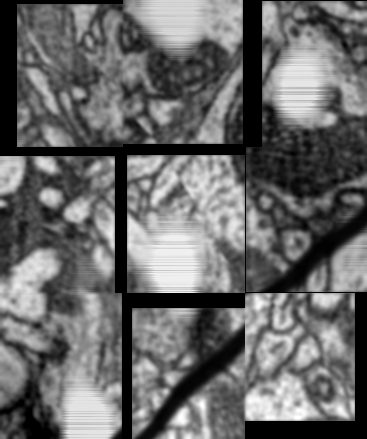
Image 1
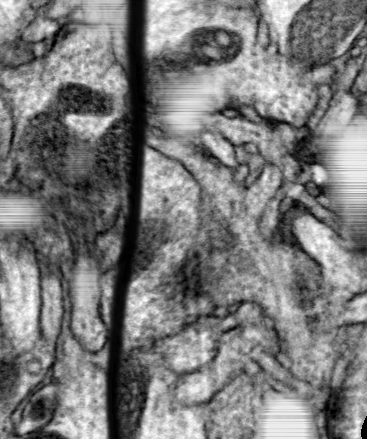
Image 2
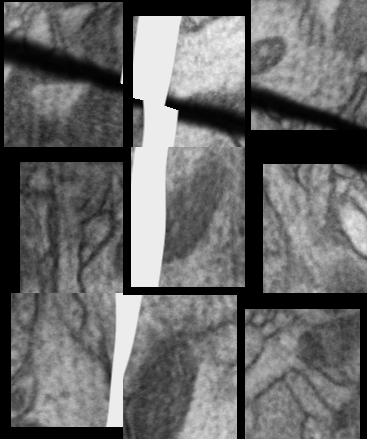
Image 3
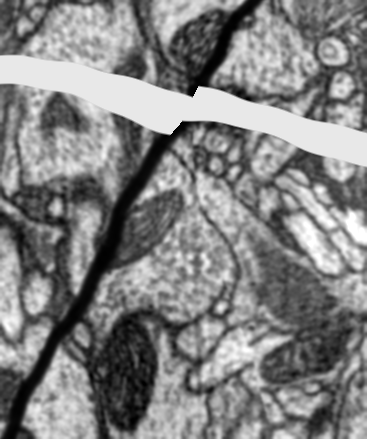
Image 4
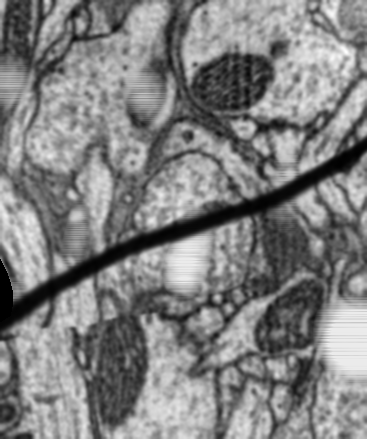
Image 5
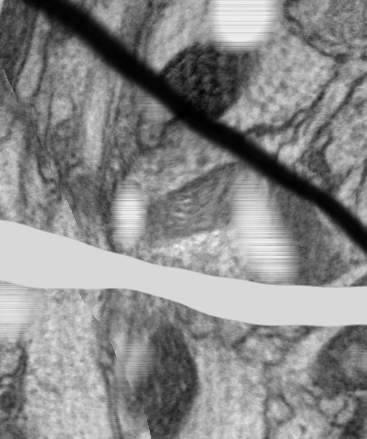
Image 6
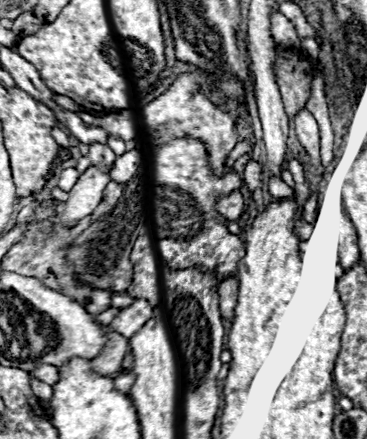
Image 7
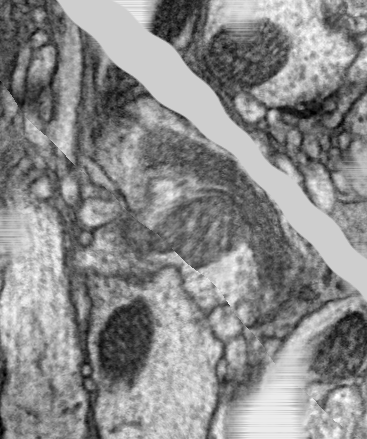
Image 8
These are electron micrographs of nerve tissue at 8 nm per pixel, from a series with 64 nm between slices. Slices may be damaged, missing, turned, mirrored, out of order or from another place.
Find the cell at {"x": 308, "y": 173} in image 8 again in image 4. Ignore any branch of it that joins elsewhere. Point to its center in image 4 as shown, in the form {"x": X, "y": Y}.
{"x": 308, "y": 237}

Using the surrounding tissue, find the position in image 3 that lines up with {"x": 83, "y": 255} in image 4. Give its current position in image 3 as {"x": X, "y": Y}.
{"x": 70, "y": 227}

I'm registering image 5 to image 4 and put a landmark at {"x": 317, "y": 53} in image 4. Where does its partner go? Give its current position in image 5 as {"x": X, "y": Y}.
{"x": 358, "y": 64}

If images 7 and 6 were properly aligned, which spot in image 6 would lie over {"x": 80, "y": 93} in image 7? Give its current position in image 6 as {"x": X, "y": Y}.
{"x": 289, "y": 107}

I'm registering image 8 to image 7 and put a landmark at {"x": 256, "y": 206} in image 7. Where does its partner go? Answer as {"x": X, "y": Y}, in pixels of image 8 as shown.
{"x": 61, "y": 213}

